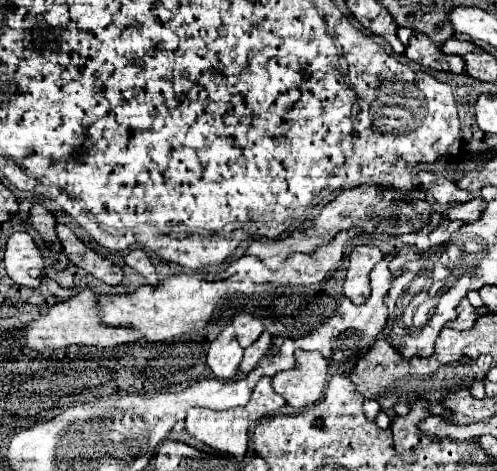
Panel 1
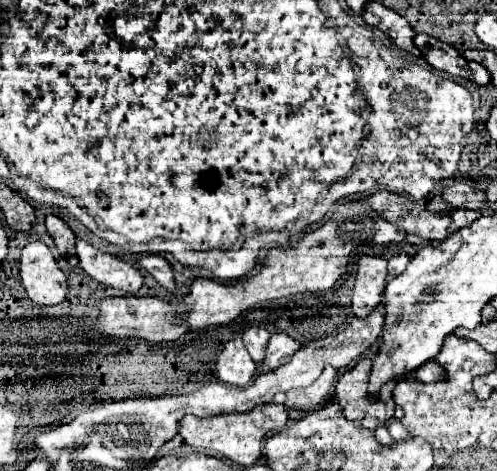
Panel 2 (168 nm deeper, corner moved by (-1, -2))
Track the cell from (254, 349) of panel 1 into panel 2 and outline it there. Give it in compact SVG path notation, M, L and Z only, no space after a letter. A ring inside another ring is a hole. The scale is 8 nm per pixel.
M273 334L267 346L267 354L265 354L265 366L267 368L277 368L285 362L291 360L291 354L295 354L295 350L299 350L299 342L295 342L291 336L287 334Z

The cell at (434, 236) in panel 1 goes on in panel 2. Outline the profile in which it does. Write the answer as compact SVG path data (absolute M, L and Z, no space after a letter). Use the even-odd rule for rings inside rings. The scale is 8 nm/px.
M461 208L457 212L450 213L451 218L453 218L453 225L449 228L449 231L452 233L461 230L463 226L469 226L471 222L475 222L481 214L477 210L469 210Z

